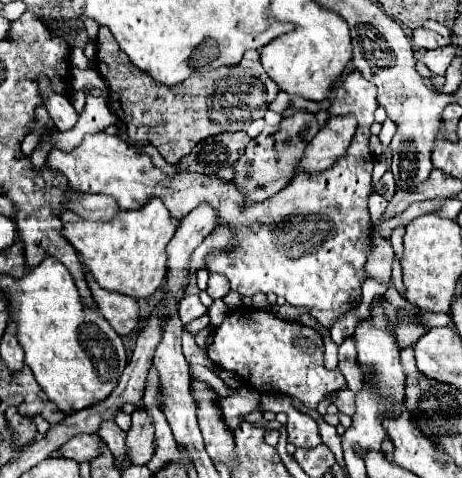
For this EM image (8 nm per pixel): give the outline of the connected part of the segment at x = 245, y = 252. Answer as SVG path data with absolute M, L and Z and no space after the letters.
M358 71L348 73L342 83L336 89L336 97L332 99L328 107L330 117L340 115L354 115L358 121L356 135L352 137L352 145L348 153L326 173L316 173L310 177L296 175L286 189L278 191L274 197L268 197L264 203L258 205L246 205L242 207L242 193L226 181L220 181L216 177L198 175L198 173L178 173L174 177L168 177L158 167L152 165L148 155L136 153L132 145L126 141L108 135L104 131L94 135L84 135L82 143L72 151L62 151L56 145L48 151L48 167L56 169L66 175L72 189L80 193L104 193L116 199L120 209L140 209L150 197L160 197L164 205L168 207L170 215L176 219L182 219L188 215L198 203L208 201L214 205L218 213L218 223L234 225L238 235L242 235L242 245L238 245L232 251L220 251L212 253L208 257L208 271L210 273L222 273L228 277L232 291L238 291L242 297L252 297L254 293L274 293L278 297L284 297L290 305L300 309L316 309L316 311L338 311L344 305L360 303L360 289L364 283L364 263L370 243L370 215L366 211L368 195L370 195L370 181L372 181L372 167L374 157L368 147L370 139L370 125L374 123L374 111L378 109L378 89L374 83L366 81Z

